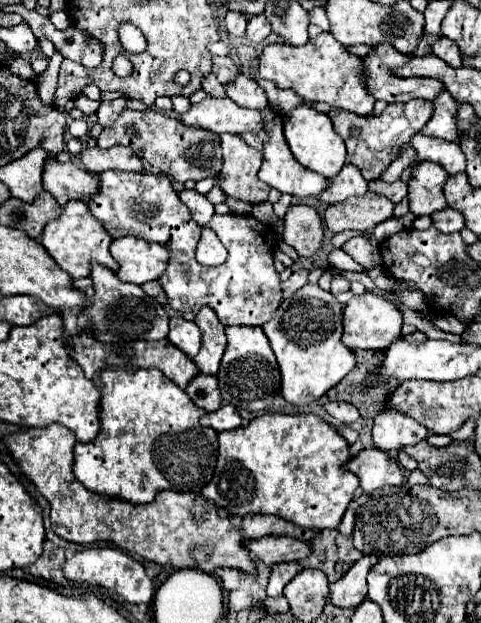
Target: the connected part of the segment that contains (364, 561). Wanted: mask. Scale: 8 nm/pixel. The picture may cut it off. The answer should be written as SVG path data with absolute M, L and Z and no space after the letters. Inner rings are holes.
M363 555L351 569L335 583L331 583L329 601L337 607L357 607L367 597L367 573L379 561L377 555Z

